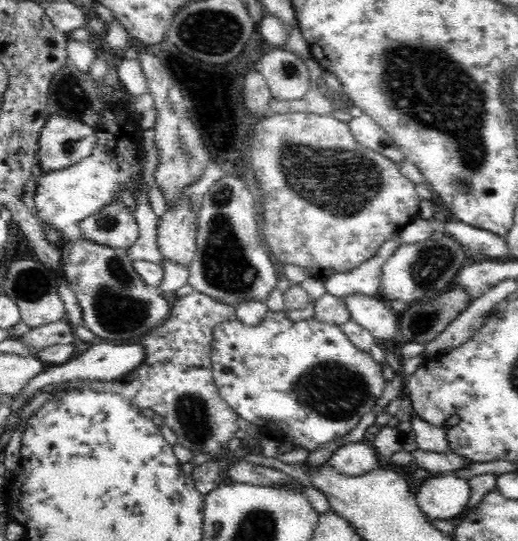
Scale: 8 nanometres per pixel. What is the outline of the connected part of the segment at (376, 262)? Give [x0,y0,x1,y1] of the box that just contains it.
[324,233,400,299]

